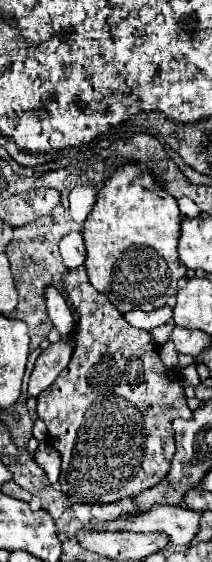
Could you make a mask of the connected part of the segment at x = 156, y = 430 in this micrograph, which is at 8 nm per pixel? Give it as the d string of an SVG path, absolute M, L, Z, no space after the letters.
M84 266L66 270L62 288L80 316L80 322L72 332L74 352L70 364L60 372L54 384L38 396L36 410L48 426L50 444L62 456L62 474L58 484L70 502L118 502L124 496L136 496L156 486L156 482L162 482L176 452L172 420L180 416L190 418L192 410L186 404L178 370L164 366L156 350L158 344L150 332L130 326L124 314L120 314L120 310L116 310L116 306L112 306L104 294L92 288Z

